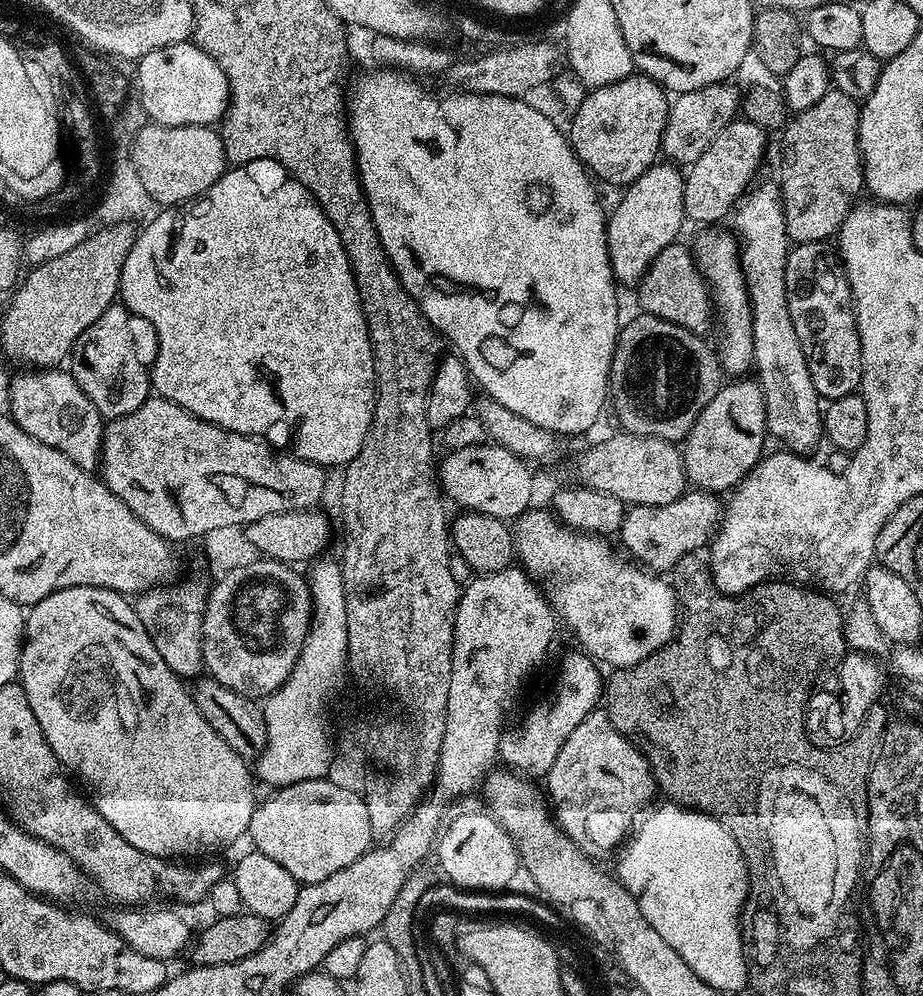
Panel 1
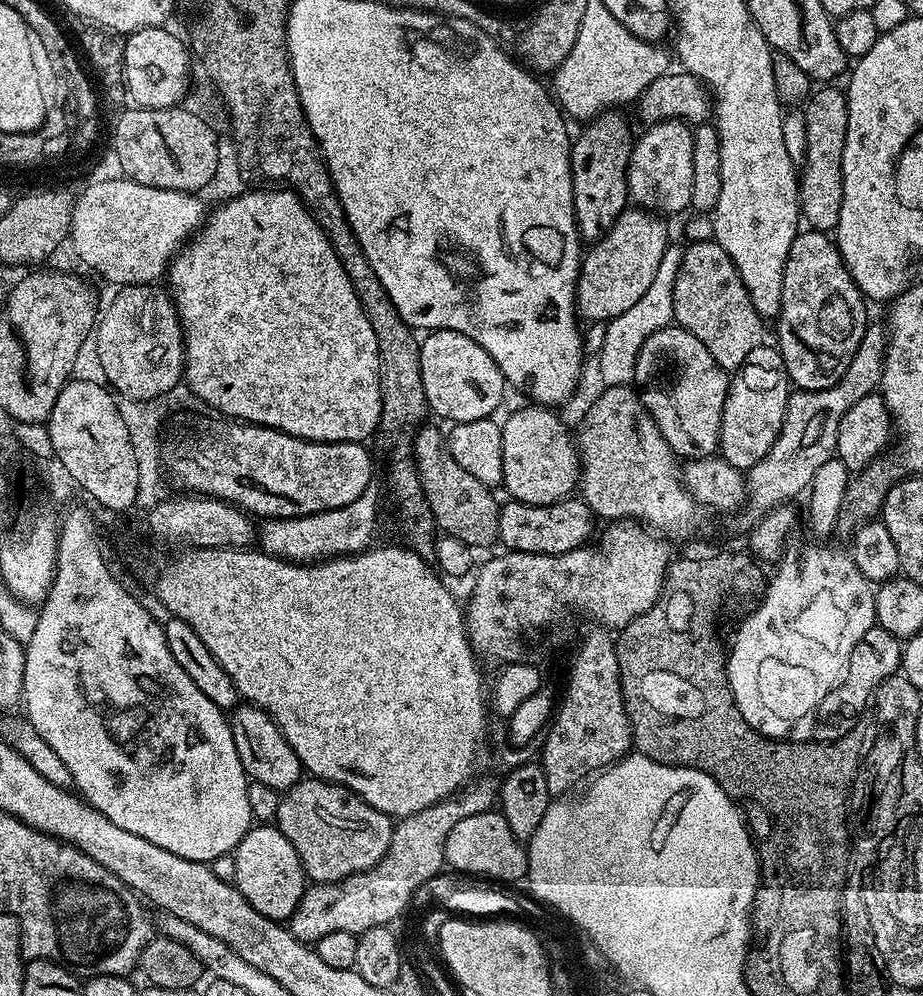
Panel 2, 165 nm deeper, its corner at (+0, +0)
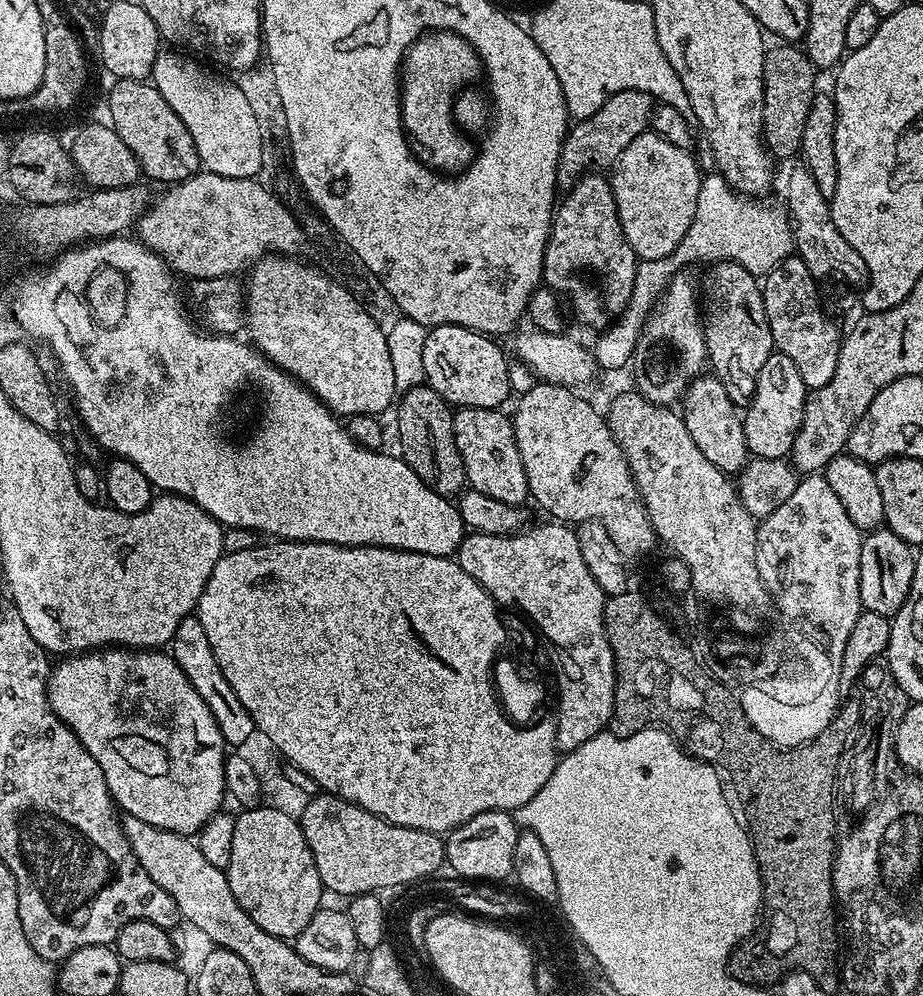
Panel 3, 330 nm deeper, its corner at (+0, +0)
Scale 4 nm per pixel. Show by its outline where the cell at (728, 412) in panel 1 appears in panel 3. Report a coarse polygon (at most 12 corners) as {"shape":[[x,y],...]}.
{"shape":[[773,350],[743,413],[749,453],[785,459],[810,389]]}

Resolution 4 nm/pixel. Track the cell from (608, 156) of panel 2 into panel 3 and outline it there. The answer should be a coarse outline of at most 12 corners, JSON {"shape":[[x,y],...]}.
{"shape":[[585,174],[552,217],[542,280],[580,324],[626,310],[637,258],[612,181]]}

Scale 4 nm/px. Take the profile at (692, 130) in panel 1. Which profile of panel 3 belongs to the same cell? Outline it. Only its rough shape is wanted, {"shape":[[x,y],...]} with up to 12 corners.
{"shape":[[649,130],[610,179],[637,261],[666,258],[694,219],[702,169]]}

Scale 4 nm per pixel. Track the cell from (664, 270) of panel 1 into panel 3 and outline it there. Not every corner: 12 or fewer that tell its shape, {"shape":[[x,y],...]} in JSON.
{"shape":[[734,260],[702,280],[707,363],[744,410],[774,350],[762,284]]}

